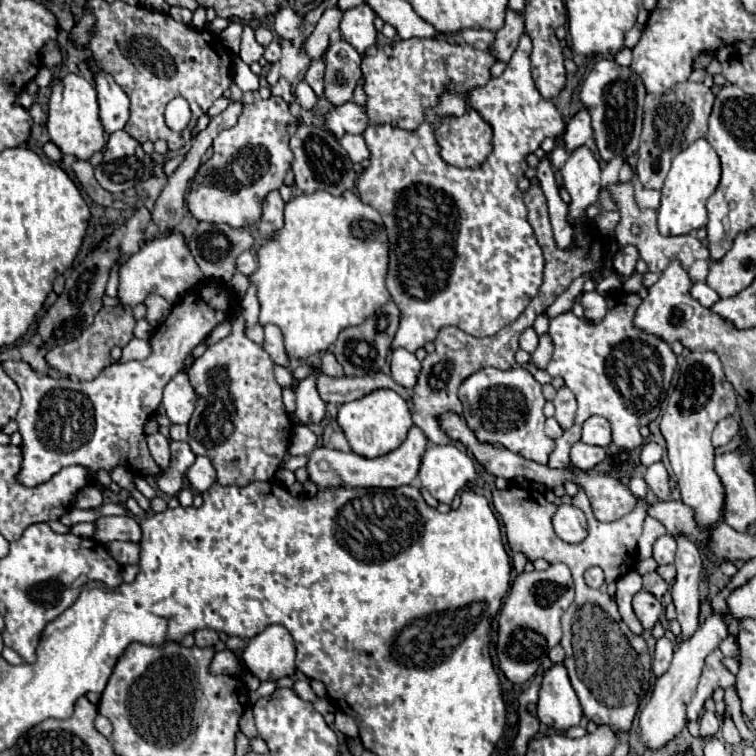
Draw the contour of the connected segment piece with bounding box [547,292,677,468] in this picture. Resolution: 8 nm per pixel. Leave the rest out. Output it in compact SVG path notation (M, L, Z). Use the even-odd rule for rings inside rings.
M618 292L608 295L606 302L605 318L593 326L581 326L581 320L571 310L549 320L549 334L555 350L547 372L551 376L561 376L579 402L573 428L565 430L555 440L557 446L549 456L549 466L553 468L569 466L569 450L581 438L581 424L593 414L607 418L613 432L613 444L619 448L639 448L643 444L639 428L659 416L661 402L667 396L677 368L677 356L669 344L633 328L633 316L641 302L637 294Z

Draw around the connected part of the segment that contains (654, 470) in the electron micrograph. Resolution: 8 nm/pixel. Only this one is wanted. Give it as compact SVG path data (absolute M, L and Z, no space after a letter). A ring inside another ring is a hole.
M655 462L655 464L651 464L647 468L645 482L657 494L659 500L671 498L671 492L669 492L669 474L667 474L667 468L663 466L663 462Z

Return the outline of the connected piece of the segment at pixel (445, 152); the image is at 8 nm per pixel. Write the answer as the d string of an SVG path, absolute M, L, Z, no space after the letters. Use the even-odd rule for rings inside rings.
M471 110L461 118L445 120L437 130L437 142L445 162L459 168L477 168L491 152L489 124Z

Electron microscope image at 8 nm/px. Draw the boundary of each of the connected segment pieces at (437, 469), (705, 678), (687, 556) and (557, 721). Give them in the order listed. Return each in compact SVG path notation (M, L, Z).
M453 444L429 446L421 458L419 480L439 502L451 504L455 494L473 478L473 460Z
M715 648L707 658L705 658L705 668L701 672L699 684L697 684L697 692L691 698L689 706L687 706L687 718L689 720L697 720L699 712L703 710L703 702L707 698L713 696L713 692L717 688L729 688L735 684L735 676L723 666L723 654L719 648Z
M685 536L677 538L675 568L677 578L671 594L677 608L677 620L681 624L679 640L687 640L699 628L699 580L703 560L699 548L691 540L685 540Z
M555 664L545 674L543 686L539 690L537 716L543 724L555 730L567 730L571 726L577 726L583 718L581 704L563 664Z

